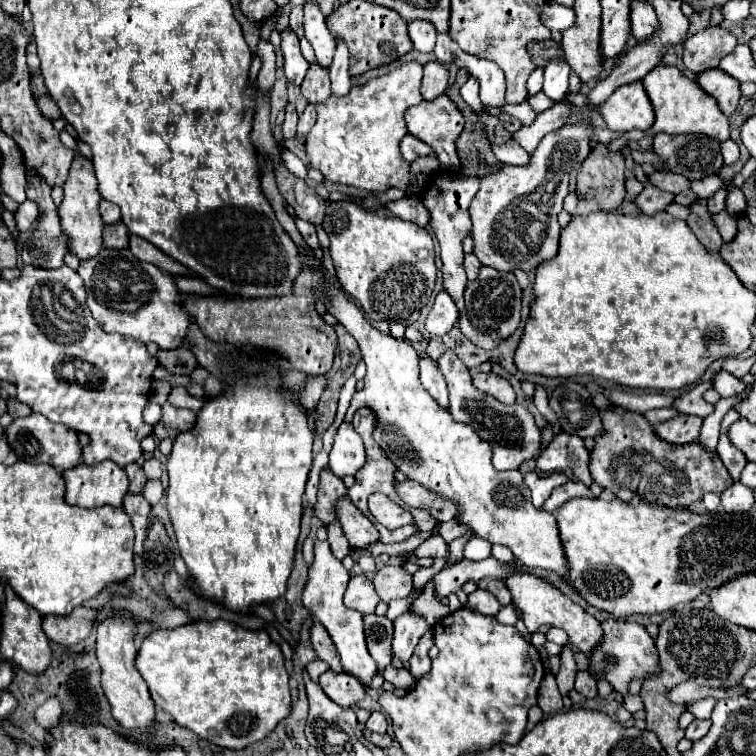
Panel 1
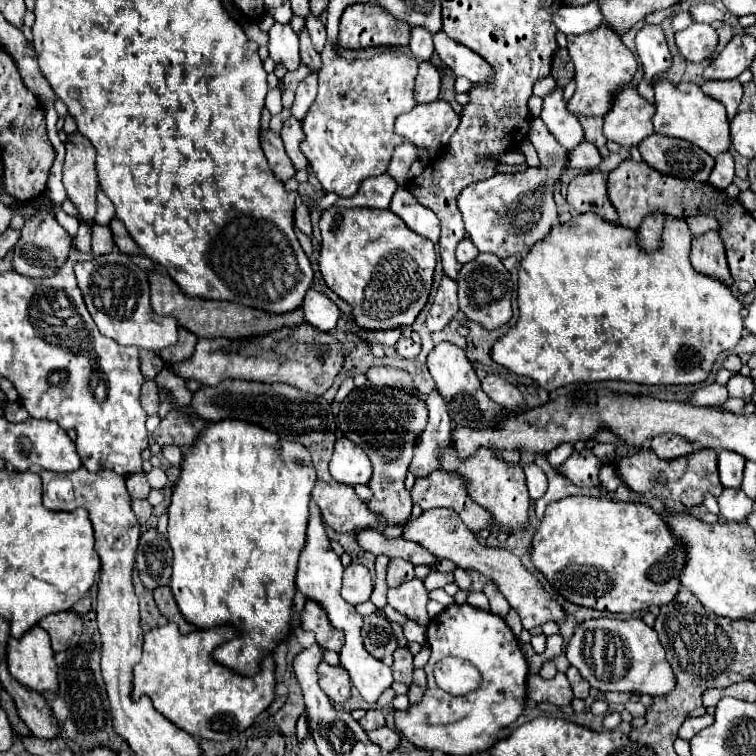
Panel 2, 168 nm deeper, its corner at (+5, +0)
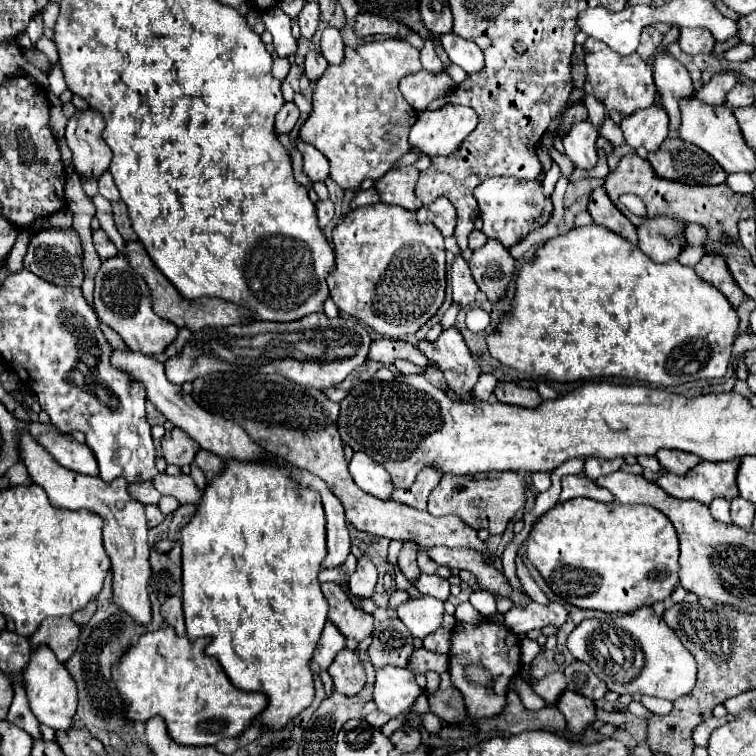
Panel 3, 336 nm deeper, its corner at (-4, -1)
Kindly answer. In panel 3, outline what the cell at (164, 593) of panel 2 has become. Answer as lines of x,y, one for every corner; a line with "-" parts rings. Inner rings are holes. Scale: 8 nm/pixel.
168,597
162,603
162,609
160,611
162,611
164,621
176,629
176,635
186,635
184,611
182,611
182,599
180,597

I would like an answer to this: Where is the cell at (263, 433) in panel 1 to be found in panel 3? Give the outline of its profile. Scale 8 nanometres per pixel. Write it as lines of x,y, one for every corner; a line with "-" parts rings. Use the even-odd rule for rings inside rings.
228,461
224,475
218,475
214,481
208,483
204,489
204,499
198,503
196,515
190,519
188,525
182,527
182,601
184,601
184,617
186,617
186,633
188,639
196,641
200,635
210,637
212,641
206,645
204,653
216,657
226,671
228,679
242,691
256,691
264,693
268,697
268,705
264,713
260,713
254,721
262,727
262,731
280,731
280,727
286,727
288,721
292,721
300,711
304,711
312,699
314,699
314,679
310,671
310,659
318,645
318,639
322,635
326,617
328,617
328,601
324,599
320,591
318,571
320,563
326,557
326,531
324,531
324,511
320,503
320,495
316,495
312,489
300,489
290,477
288,467
284,465
272,465
270,461
264,463
238,463

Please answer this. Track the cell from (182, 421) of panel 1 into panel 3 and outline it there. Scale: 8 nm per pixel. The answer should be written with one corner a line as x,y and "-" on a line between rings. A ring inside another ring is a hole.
174,427
172,431
168,431
164,435
162,443
162,457
166,459
166,463
174,463
174,465
190,465
194,461
198,443
194,439
190,439
182,429

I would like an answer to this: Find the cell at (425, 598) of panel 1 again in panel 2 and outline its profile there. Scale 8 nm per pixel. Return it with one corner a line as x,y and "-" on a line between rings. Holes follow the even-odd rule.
431,570
429,574
427,574
427,578
423,580
423,584
425,584
425,588
431,592
431,590
437,590
437,588
443,588
445,584
449,584
449,582
453,582
453,576
449,574
449,572
439,572
439,570

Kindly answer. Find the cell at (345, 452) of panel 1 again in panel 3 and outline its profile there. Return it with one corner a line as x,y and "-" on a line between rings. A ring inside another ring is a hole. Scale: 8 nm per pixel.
354,453
348,469
350,469
356,485
362,491
366,491
378,499
390,499
390,495
394,491
394,483
390,479
388,471
380,463
372,461
366,453

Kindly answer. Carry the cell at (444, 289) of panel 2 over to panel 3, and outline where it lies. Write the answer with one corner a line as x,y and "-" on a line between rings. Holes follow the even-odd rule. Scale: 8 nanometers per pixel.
458,255
454,259
454,265
452,265
452,293
454,293
454,301
460,303
462,307
470,307
474,305
474,299
476,299
476,293
480,291
476,287
476,281
472,279
472,271
468,267
468,261
466,257

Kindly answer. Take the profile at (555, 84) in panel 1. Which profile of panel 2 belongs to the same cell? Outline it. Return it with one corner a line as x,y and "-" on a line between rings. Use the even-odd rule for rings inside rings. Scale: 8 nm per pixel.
555,86
545,98
543,98
543,110
539,116
549,132
565,146
567,150
573,150
583,140
583,128
579,120
565,110
563,102
563,88

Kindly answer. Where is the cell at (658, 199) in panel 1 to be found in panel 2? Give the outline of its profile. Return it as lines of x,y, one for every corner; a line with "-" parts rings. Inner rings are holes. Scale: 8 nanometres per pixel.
651,212
651,214
647,214
647,218
643,218
643,224
641,224
641,244
647,250
653,250
653,248
661,246
663,222
665,222
665,214
661,214
661,212

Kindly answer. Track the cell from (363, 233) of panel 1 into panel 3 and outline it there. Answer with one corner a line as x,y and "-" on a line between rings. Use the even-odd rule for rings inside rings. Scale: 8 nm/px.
376,203
350,211
332,231
336,271
328,277
330,297
340,311
362,319
368,327
384,337
414,335
430,317
436,315
446,293
446,249
444,237
432,223
418,223
416,213

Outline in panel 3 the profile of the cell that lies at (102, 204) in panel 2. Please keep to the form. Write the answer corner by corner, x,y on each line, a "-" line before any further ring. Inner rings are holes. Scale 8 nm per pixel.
106,171
104,175
100,175
100,179
98,179
98,189
100,189
100,193
108,199
108,201
118,201
120,199
120,195
118,195
118,189
116,189
116,185
114,185
114,179
112,179
112,175

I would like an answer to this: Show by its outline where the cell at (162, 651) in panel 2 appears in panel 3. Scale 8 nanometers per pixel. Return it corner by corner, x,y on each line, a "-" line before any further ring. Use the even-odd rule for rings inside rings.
162,627
158,631
146,631
140,639
130,645
124,655
112,665
112,677
116,683
116,691
120,691
120,699
124,707
120,709
128,723
146,723
148,719
160,715
166,723
166,731
172,741
180,745
216,745
222,739
238,737
244,727
252,723
256,715
264,711
268,699
262,693
244,693
236,689
226,673
222,671
216,657
208,657
204,653
206,639
188,641
188,637
178,637
172,627

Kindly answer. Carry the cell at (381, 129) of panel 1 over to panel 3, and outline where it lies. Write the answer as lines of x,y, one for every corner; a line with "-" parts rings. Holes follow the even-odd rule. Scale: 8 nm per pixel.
384,39
364,43
358,49
346,47
344,61
330,65
316,81
314,107
298,135
328,157
330,177
342,189
354,189
364,179
378,181
394,161
410,151
408,131
416,123
416,111
402,97
398,83
420,69
418,49
404,39

